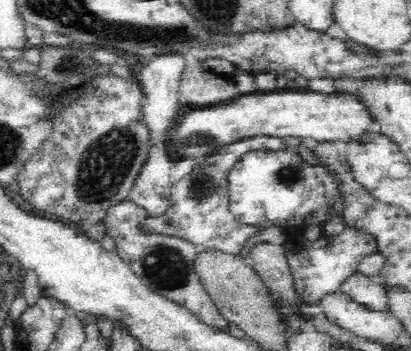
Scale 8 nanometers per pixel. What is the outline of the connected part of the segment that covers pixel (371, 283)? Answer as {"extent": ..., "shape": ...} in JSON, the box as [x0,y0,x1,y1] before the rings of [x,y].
{"extent":[340,271,388,311],"shape":[[[355,271],[354,274],[348,275],[348,278],[344,278],[340,282],[340,290],[348,293],[354,302],[358,302],[370,310],[380,311],[388,307],[388,292],[378,283],[377,278],[374,276],[368,276],[367,274]]]}

